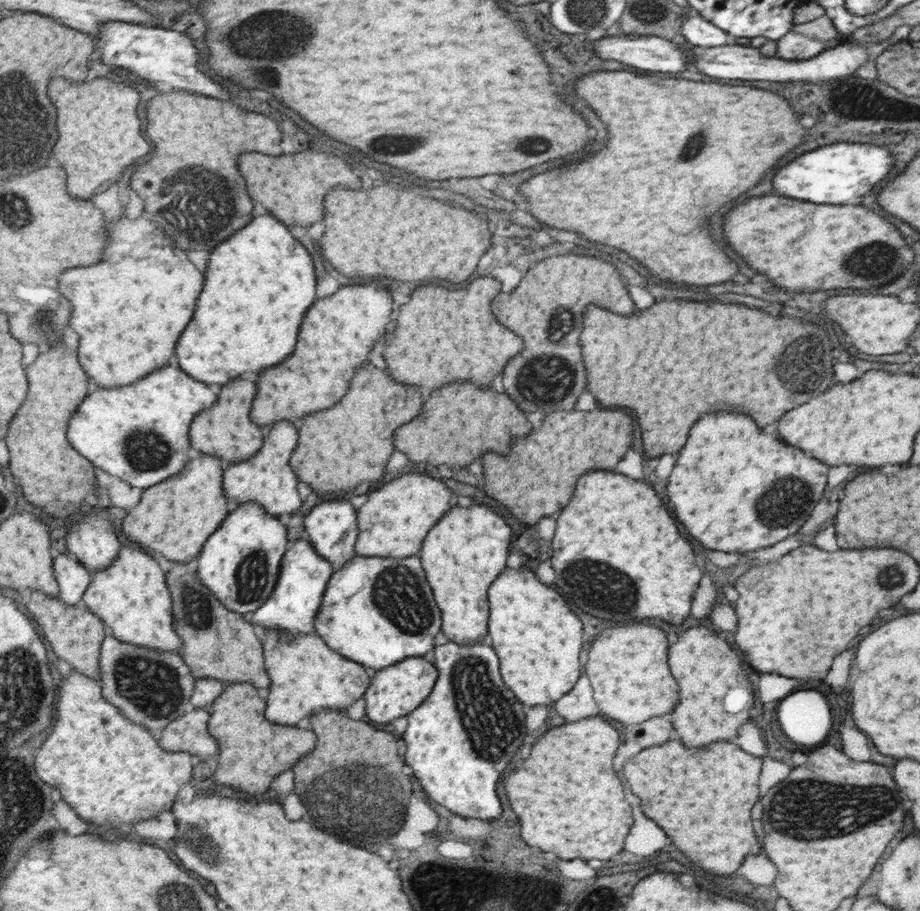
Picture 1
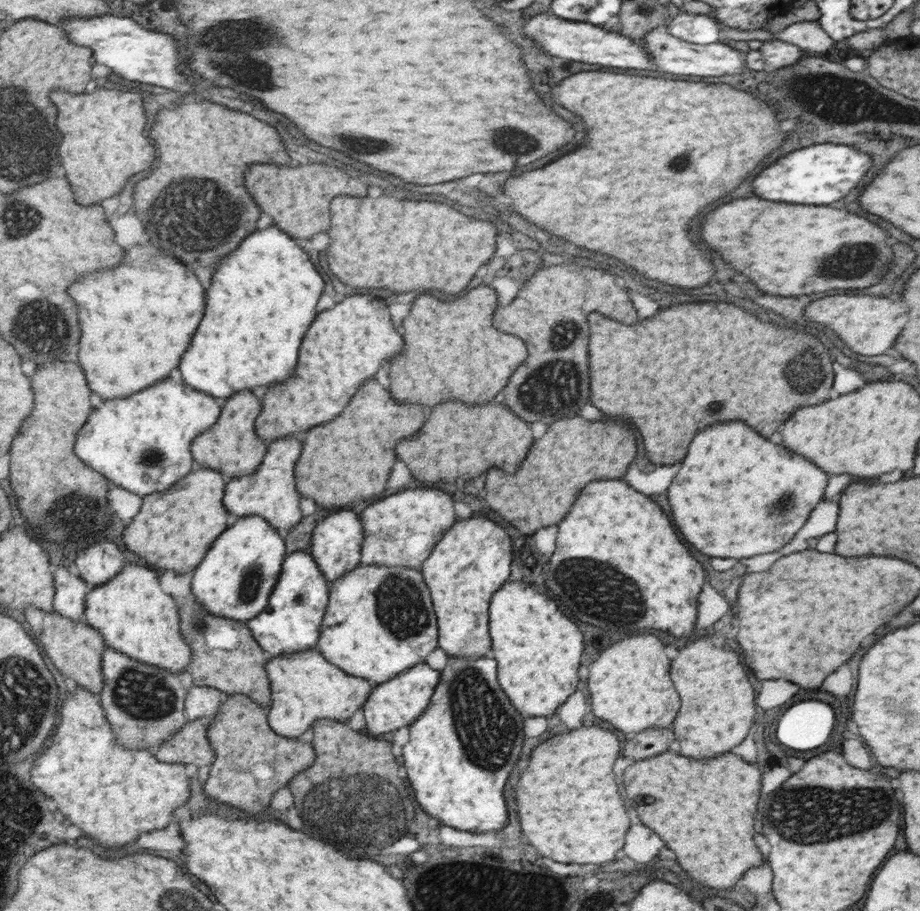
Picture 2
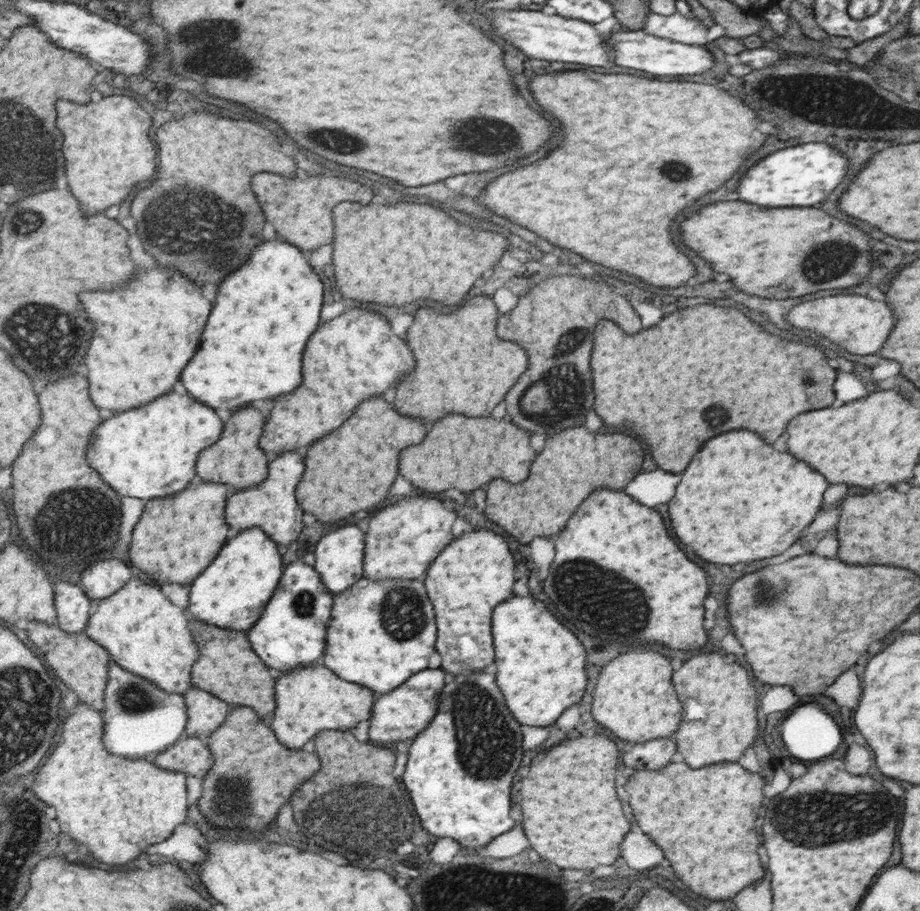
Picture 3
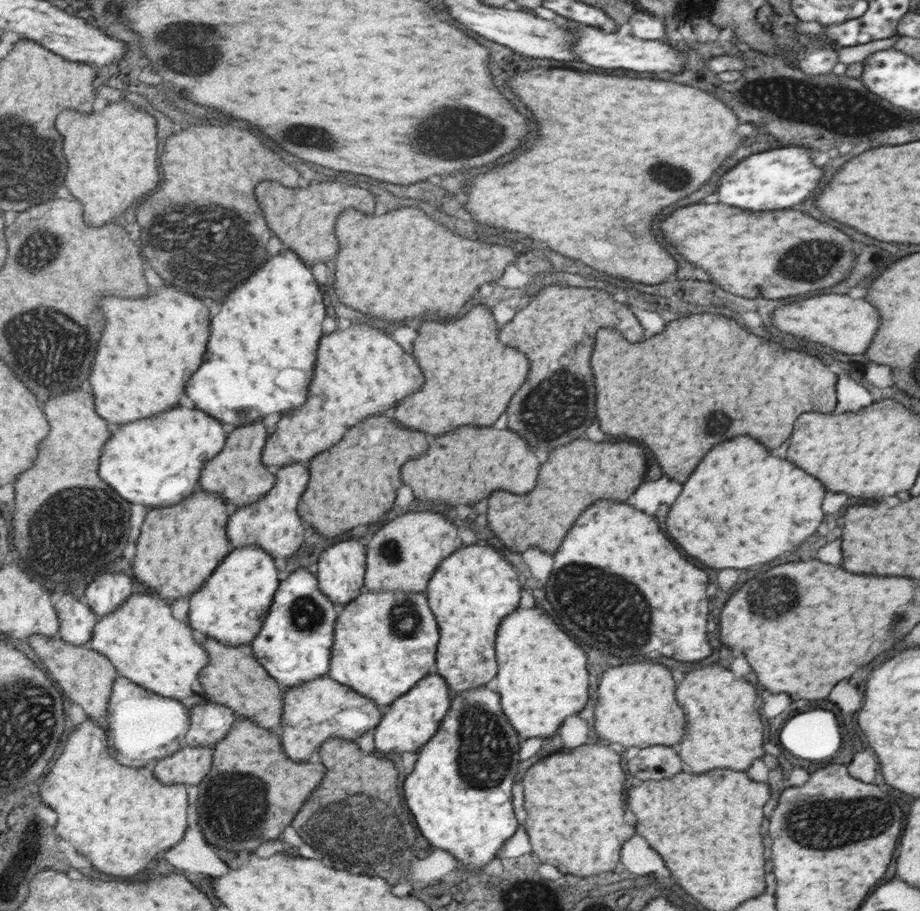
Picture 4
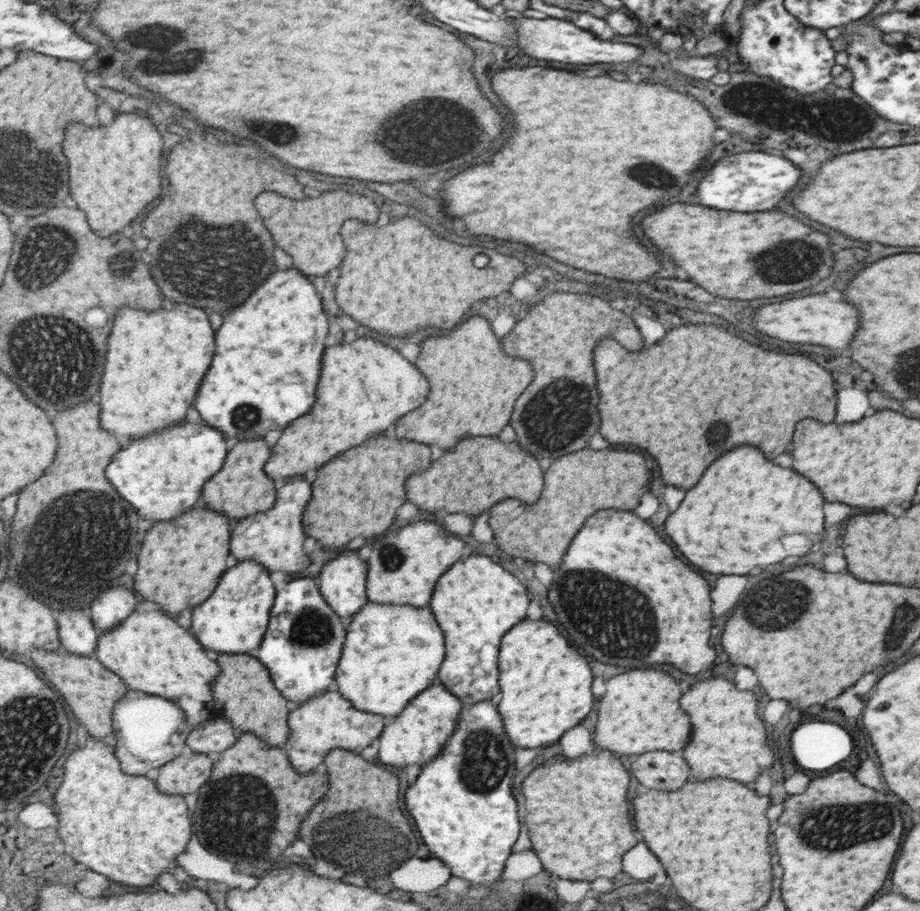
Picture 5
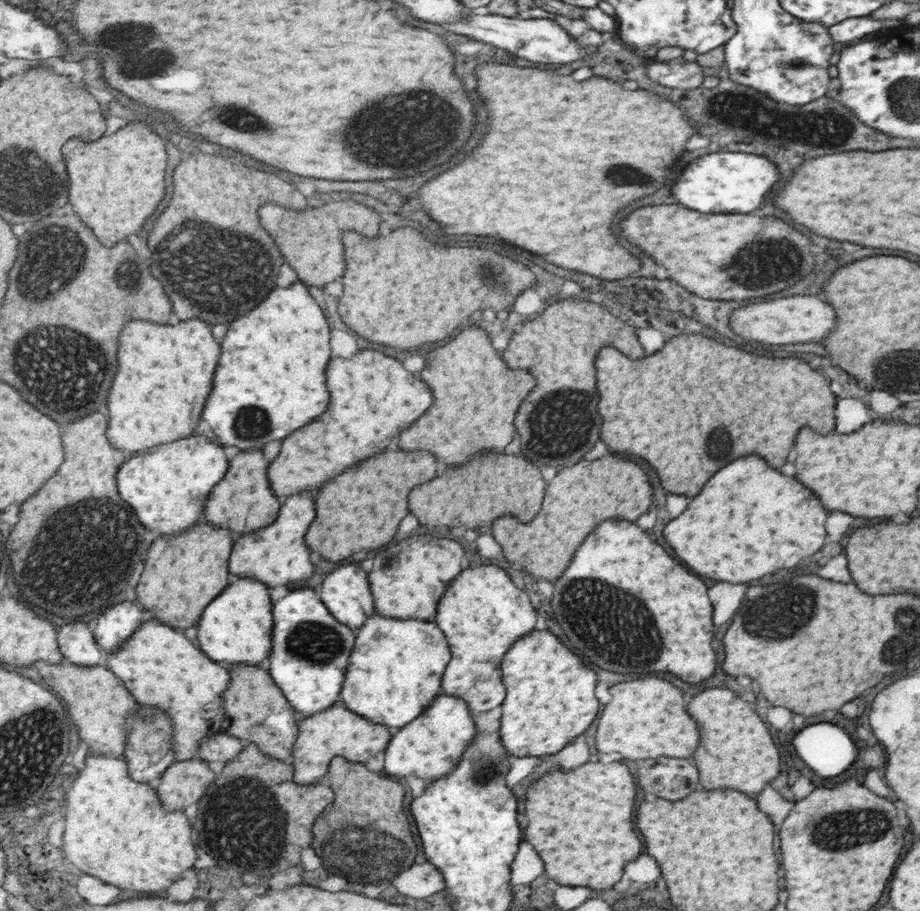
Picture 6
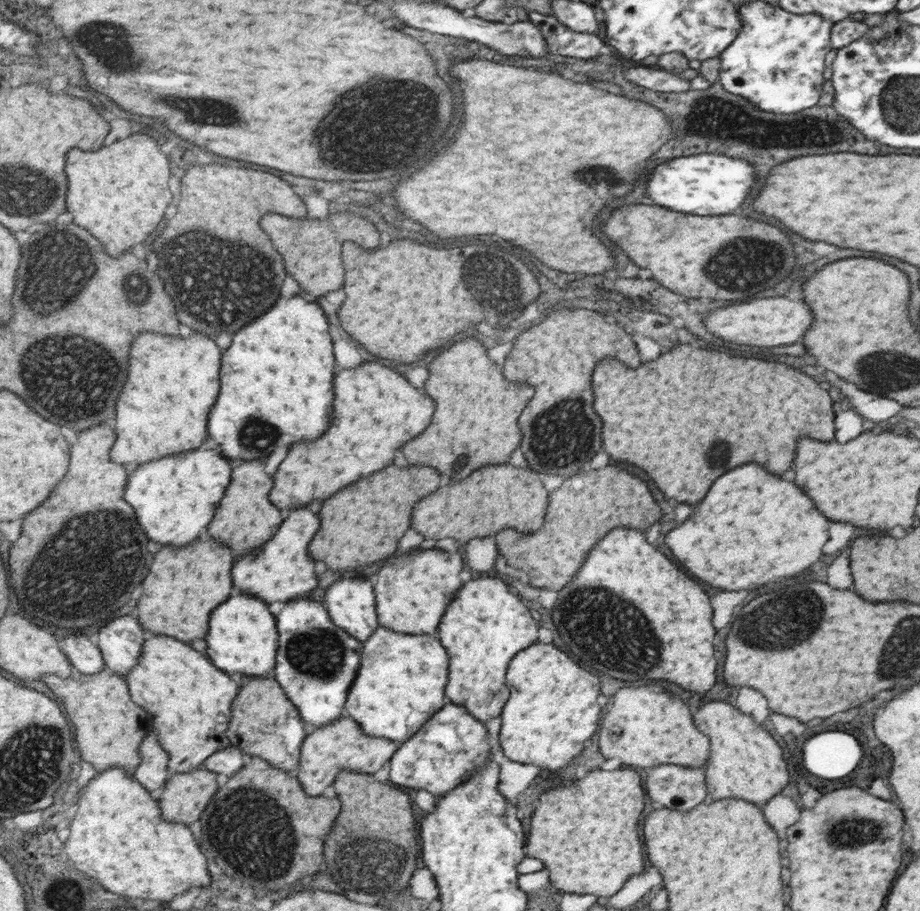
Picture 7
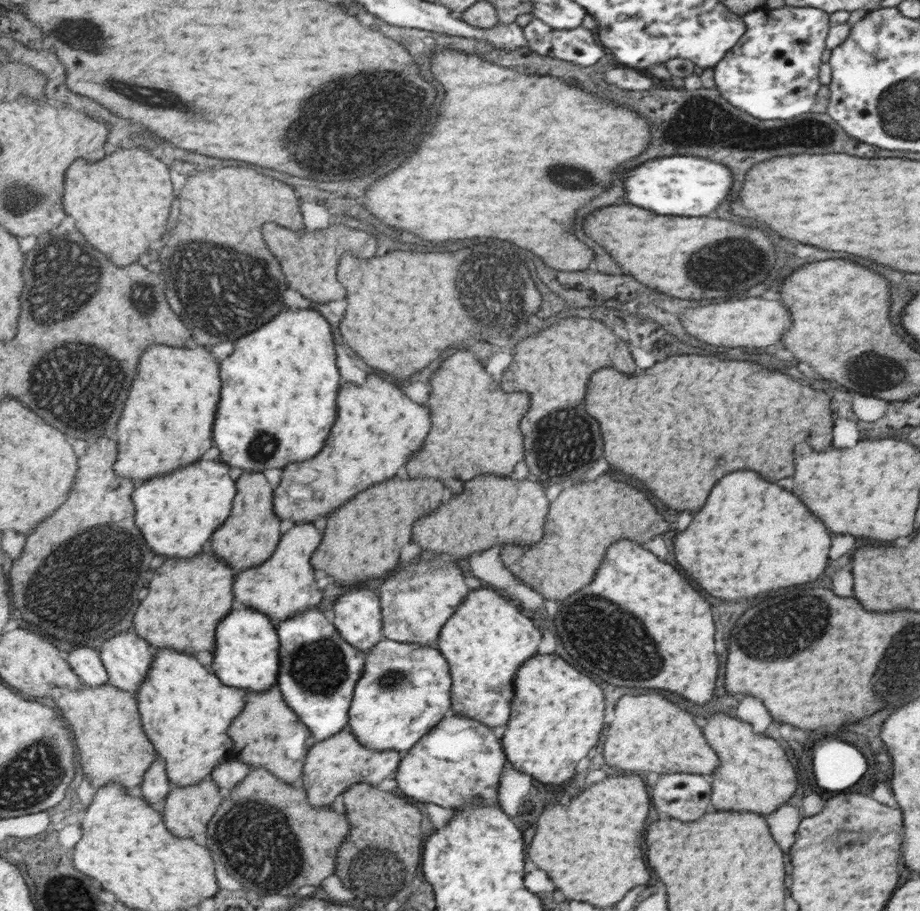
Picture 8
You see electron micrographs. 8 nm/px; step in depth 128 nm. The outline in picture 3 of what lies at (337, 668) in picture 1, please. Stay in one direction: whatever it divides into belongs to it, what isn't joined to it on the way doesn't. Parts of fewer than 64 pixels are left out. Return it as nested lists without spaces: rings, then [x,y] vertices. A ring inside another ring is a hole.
[[[324,663],[279,673],[277,681],[279,707],[271,725],[281,743],[288,748],[304,748],[312,738],[329,730],[352,730],[373,716],[376,694],[358,683],[344,680]]]

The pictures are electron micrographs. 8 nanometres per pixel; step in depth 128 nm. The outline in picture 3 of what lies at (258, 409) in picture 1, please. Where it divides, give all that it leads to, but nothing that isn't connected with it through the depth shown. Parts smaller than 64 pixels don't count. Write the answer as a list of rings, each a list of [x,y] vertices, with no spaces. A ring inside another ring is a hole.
[[[352,308],[344,316],[322,326],[314,340],[310,340],[310,348],[306,350],[306,384],[298,392],[278,398],[271,419],[267,421],[265,451],[280,456],[290,450],[312,448],[312,442],[318,442],[342,428],[354,416],[362,400],[384,394],[388,388],[396,386],[410,370],[414,370],[414,356],[406,342],[390,330],[388,322],[380,314],[366,308]]]

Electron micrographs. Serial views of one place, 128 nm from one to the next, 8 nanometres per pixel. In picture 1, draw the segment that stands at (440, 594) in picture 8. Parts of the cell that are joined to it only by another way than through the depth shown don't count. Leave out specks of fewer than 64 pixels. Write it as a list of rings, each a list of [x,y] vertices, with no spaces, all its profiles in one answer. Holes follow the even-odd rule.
[[[406,474],[388,484],[380,490],[370,492],[366,504],[358,509],[358,528],[363,531],[358,535],[357,551],[360,556],[381,556],[382,558],[406,558],[418,554],[426,534],[432,526],[450,510],[450,492],[448,488],[434,478],[420,476],[420,474]]]

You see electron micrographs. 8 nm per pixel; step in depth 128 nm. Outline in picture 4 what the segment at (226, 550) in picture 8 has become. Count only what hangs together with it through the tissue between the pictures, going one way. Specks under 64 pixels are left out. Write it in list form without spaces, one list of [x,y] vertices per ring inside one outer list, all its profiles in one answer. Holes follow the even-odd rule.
[[[262,422],[236,428],[234,432],[231,430],[225,450],[206,465],[201,478],[204,491],[220,492],[233,509],[266,498],[269,491],[276,487],[278,475],[270,472],[268,465],[264,464],[264,448],[269,443],[268,438],[270,438],[268,428]]]

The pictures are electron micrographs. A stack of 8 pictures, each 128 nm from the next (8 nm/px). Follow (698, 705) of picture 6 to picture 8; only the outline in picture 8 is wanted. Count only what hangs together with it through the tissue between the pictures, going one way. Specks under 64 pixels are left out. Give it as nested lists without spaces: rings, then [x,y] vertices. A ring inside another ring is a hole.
[[[712,714],[704,728],[706,736],[710,736],[710,745],[721,759],[717,770],[708,776],[715,810],[758,812],[768,816],[780,804],[792,798],[794,790],[798,788],[796,774],[784,748],[776,740],[754,734],[753,726],[726,714]]]

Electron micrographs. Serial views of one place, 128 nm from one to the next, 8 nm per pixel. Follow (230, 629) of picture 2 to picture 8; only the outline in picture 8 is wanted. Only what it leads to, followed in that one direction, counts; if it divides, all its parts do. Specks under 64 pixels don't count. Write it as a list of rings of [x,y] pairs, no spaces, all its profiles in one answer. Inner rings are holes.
[[[279,684],[269,691],[249,691],[244,714],[234,722],[230,734],[238,744],[236,756],[240,760],[251,764],[253,768],[268,768],[290,784],[302,784],[306,761],[311,751],[308,740],[313,733],[309,725],[289,705]]]

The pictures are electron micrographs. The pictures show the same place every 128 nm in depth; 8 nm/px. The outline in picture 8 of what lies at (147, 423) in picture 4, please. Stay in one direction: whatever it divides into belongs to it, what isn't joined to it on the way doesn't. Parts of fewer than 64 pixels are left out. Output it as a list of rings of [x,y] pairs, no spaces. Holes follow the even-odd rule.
[[[202,460],[138,485],[133,494],[138,526],[146,532],[146,540],[150,540],[154,552],[180,558],[198,556],[222,524],[233,516],[238,493],[237,481],[232,478],[230,466]]]

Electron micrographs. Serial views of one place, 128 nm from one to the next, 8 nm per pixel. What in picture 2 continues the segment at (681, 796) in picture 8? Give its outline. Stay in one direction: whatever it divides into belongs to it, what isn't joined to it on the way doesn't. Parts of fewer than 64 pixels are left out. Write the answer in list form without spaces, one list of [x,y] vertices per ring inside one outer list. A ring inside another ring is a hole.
[[[647,728],[642,732],[632,734],[634,734],[634,738],[628,738],[628,746],[632,748],[632,752],[626,756],[635,761],[658,756],[662,752],[666,752],[670,748],[670,744],[674,742],[674,734],[670,728],[664,728],[664,730],[648,730]]]

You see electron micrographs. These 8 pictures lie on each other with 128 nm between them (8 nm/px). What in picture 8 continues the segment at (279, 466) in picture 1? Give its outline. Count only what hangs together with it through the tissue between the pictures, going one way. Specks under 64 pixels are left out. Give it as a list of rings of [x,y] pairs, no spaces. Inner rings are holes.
[[[302,524],[294,530],[289,530],[283,535],[278,550],[274,553],[274,560],[260,568],[252,568],[248,572],[242,572],[236,580],[236,592],[238,600],[242,604],[250,604],[252,608],[258,608],[260,612],[266,612],[272,616],[274,624],[280,626],[280,622],[294,618],[300,612],[306,612],[324,600],[324,592],[318,586],[316,572],[312,566],[314,552],[322,544],[322,534],[316,528],[316,524]]]

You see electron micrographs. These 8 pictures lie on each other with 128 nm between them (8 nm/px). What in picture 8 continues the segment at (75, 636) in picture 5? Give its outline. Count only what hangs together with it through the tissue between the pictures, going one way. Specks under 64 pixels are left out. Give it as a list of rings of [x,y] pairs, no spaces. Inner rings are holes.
[[[78,645],[69,652],[68,661],[90,687],[104,686],[111,680],[101,648]]]

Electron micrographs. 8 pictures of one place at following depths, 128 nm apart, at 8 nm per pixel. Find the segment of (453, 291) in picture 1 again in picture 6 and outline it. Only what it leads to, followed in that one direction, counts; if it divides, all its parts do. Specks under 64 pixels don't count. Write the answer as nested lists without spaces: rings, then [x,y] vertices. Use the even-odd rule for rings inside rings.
[[[466,328],[450,344],[432,350],[422,370],[422,380],[434,388],[434,408],[402,432],[398,438],[400,448],[434,452],[444,464],[452,466],[464,465],[478,450],[504,452],[516,434],[516,410],[536,386],[536,378],[528,372],[506,368],[480,328]]]

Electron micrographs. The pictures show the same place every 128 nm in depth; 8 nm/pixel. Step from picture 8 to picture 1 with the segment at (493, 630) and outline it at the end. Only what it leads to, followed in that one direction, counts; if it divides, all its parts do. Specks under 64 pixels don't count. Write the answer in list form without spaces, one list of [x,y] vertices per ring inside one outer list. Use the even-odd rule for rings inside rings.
[[[470,506],[452,508],[442,516],[438,528],[426,536],[422,548],[422,564],[430,572],[430,584],[434,584],[434,596],[442,604],[442,632],[458,644],[470,644],[486,636],[488,622],[488,586],[506,568],[508,548],[512,540],[512,530],[492,508]]]

